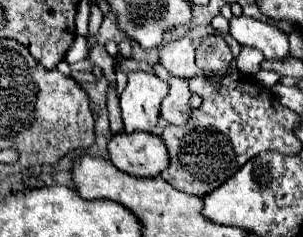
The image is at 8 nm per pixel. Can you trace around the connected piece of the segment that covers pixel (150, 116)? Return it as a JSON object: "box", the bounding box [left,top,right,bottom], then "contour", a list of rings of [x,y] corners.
{"box":[121,70,167,132],"contour":[[[133,70],[127,74],[125,90],[121,92],[121,118],[127,132],[145,130],[157,126],[159,118],[159,102],[167,94],[167,84],[143,70]]]}

